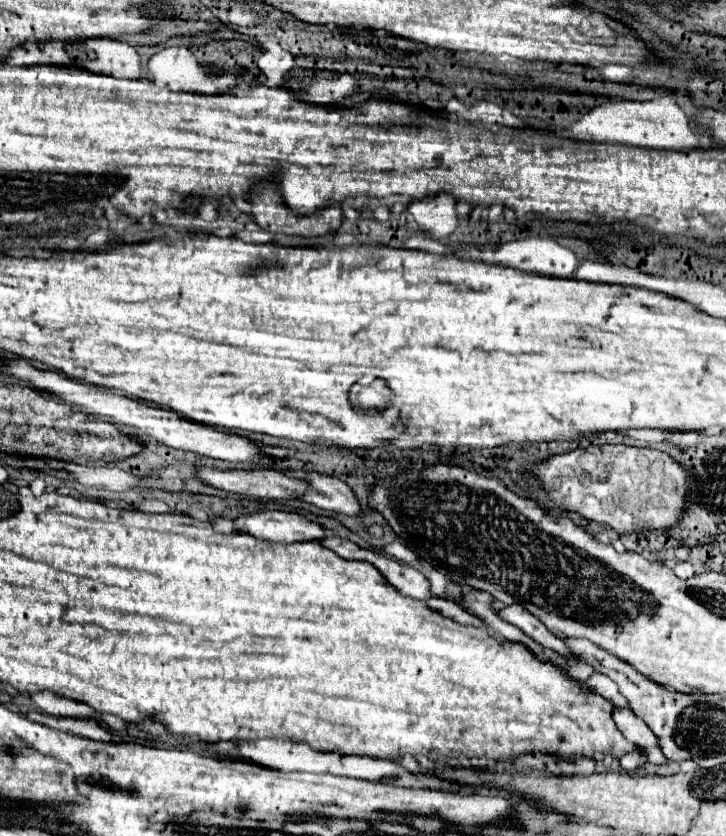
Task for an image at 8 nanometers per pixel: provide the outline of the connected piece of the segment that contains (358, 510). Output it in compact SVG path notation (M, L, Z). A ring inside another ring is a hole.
M286 471L288 475L308 479L312 491L306 493L302 499L334 513L344 513L350 517L362 517L362 507L352 491L350 485L336 477L324 477L318 473L302 473L302 471Z

